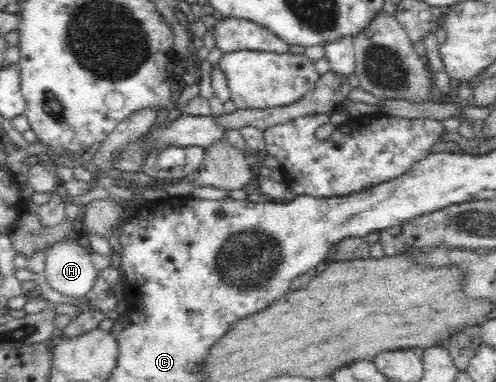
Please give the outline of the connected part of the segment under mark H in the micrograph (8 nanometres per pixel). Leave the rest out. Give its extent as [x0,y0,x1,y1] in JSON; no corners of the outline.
[43,236,99,297]

